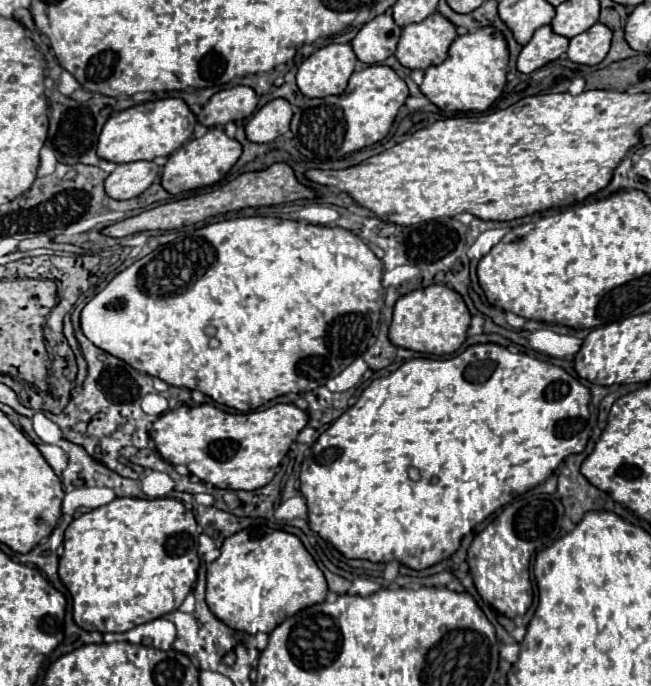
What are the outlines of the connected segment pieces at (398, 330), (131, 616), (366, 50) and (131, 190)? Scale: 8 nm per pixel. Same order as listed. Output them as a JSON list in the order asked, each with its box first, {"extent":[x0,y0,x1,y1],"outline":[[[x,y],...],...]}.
[{"extent":[388,284,470,356],"outline":[[[432,284],[428,288],[414,290],[396,302],[388,338],[392,344],[400,348],[434,356],[450,356],[458,352],[460,346],[464,344],[468,326],[470,326],[470,312],[462,296],[442,284]]]},{"extent":[58,498,200,632],"outline":[[[116,498],[72,520],[64,534],[64,554],[60,556],[58,572],[72,596],[74,622],[88,632],[128,632],[132,626],[178,610],[196,582],[200,566],[198,536],[194,514],[174,498]]]},{"extent":[352,14,402,66],"outline":[[[382,14],[368,22],[352,40],[354,54],[360,62],[372,66],[382,64],[396,52],[396,44],[402,30],[392,20],[392,14]]]},{"extent":[106,162,162,200],"outline":[[[130,162],[118,164],[116,170],[106,178],[106,194],[114,200],[130,200],[140,196],[162,172],[154,162]]]}]

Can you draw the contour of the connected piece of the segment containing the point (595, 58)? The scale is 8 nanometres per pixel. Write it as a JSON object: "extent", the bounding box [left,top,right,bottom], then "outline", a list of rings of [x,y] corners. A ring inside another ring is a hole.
{"extent":[566,24,612,66],"outline":[[[594,24],[590,30],[570,40],[570,48],[566,54],[576,64],[596,66],[606,58],[610,50],[610,40],[612,40],[612,32],[604,24]]]}

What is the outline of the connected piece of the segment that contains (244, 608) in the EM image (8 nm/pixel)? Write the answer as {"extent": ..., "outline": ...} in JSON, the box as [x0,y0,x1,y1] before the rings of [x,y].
{"extent":[206,528,328,634],"outline":[[[250,528],[226,538],[220,556],[208,564],[206,604],[218,620],[246,634],[270,634],[286,618],[326,600],[328,586],[322,570],[306,552],[300,538],[282,530]]]}

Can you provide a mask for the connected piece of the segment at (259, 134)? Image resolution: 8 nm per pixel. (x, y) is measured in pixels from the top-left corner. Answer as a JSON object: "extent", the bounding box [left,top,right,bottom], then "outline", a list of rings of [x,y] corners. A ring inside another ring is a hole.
{"extent":[246,98,292,144],"outline":[[[276,98],[262,106],[246,124],[246,138],[256,144],[266,144],[286,134],[292,120],[292,106]]]}

